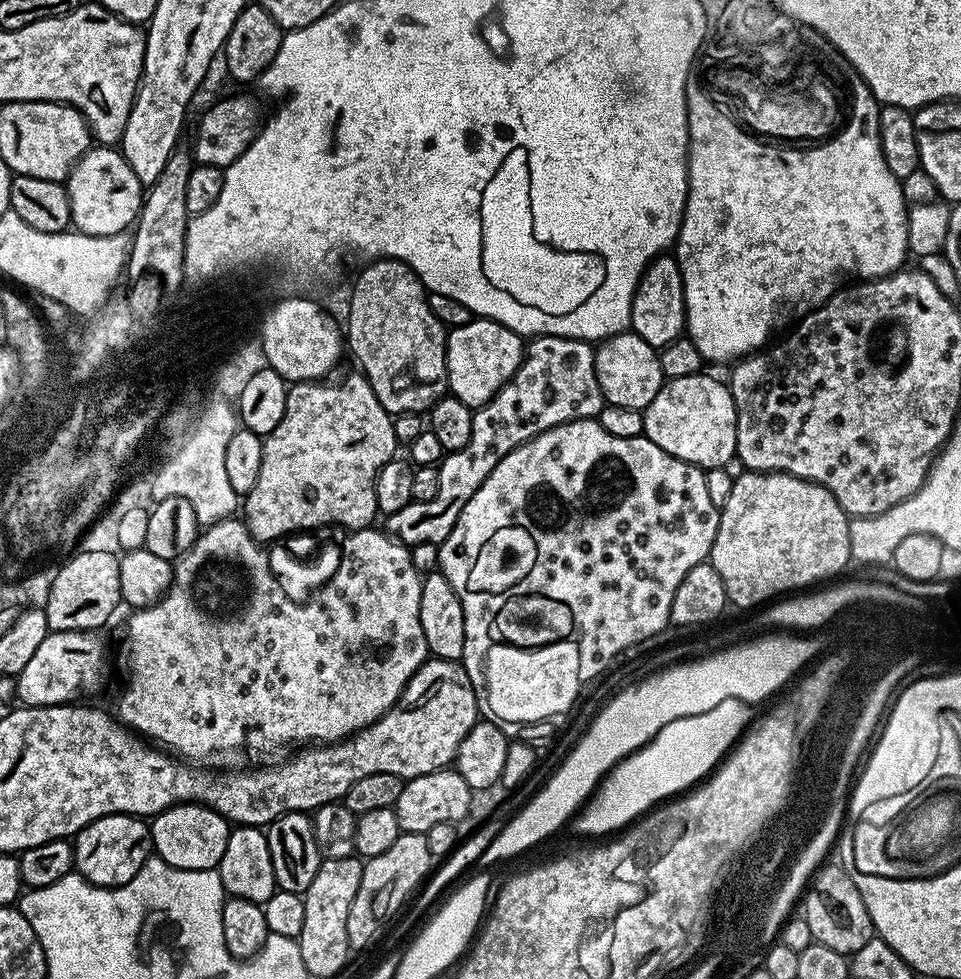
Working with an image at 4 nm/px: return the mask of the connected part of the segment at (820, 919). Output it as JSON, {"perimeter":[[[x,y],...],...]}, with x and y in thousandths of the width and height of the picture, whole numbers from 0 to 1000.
{"perimeter":[[[858,882],[845,896],[835,916],[836,923],[835,935],[843,945],[843,954],[848,963],[864,966],[864,970],[872,970],[872,974],[886,979],[909,958],[905,930],[901,930],[901,921],[897,921],[897,913],[893,913],[893,905],[889,905],[887,891],[875,887],[873,882]]]}

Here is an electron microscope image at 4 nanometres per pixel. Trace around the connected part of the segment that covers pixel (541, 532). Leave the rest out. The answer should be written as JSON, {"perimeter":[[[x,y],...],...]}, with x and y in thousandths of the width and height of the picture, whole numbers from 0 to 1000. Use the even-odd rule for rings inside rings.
{"perimeter":[[[620,427],[576,435],[560,443],[560,447],[552,447],[552,451],[531,460],[531,464],[527,464],[527,468],[522,468],[522,472],[510,480],[510,488],[506,488],[506,492],[497,496],[493,509],[481,517],[481,525],[477,525],[472,541],[468,541],[466,549],[456,558],[456,583],[465,590],[468,599],[472,599],[472,607],[477,607],[481,615],[481,627],[485,635],[481,677],[485,688],[489,688],[503,734],[512,735],[521,742],[562,740],[565,735],[587,731],[591,726],[594,728],[605,714],[604,706],[608,699],[614,698],[620,689],[623,692],[638,677],[636,674],[640,670],[685,649],[691,640],[699,637],[697,619],[701,619],[701,607],[706,607],[710,590],[714,590],[722,578],[734,575],[740,569],[743,550],[747,545],[749,520],[739,513],[733,484],[734,479],[718,472],[710,472],[710,468],[701,468],[701,464],[693,464],[689,456],[681,456],[681,451],[673,449],[670,444],[664,447],[639,447],[639,443],[626,439]]]}

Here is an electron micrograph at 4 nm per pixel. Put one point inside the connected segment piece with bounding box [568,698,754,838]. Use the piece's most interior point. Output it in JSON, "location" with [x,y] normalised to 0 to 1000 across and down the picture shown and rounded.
{"location":[711,769]}

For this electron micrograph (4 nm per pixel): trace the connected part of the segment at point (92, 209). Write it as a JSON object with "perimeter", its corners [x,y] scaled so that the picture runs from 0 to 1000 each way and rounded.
{"perimeter":[[[117,149],[93,151],[71,177],[69,191],[73,202],[74,232],[95,241],[132,238],[140,230],[152,199],[151,189],[144,186],[144,178],[135,174],[135,165],[131,165],[129,158]]]}

